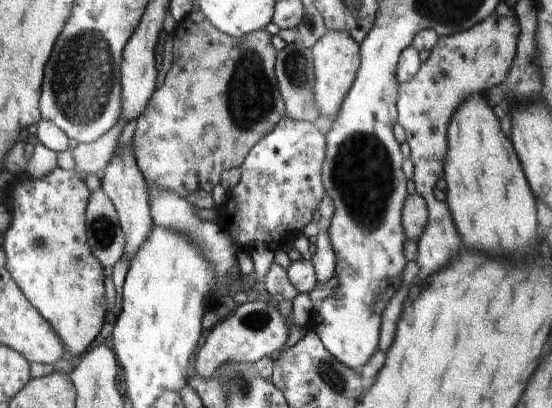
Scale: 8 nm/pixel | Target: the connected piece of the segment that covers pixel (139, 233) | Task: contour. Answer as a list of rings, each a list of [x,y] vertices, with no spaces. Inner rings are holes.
[[[132,143],[121,147],[117,146],[114,154],[109,158],[108,166],[103,171],[104,177],[101,180],[101,189],[115,206],[121,229],[125,234],[124,253],[127,252],[131,259],[134,253],[137,253],[138,247],[146,240],[146,235],[154,224],[149,213],[149,188],[138,168]]]

